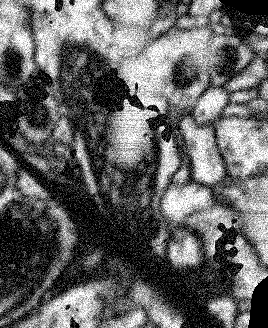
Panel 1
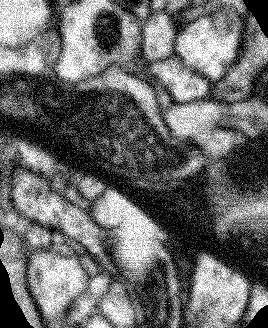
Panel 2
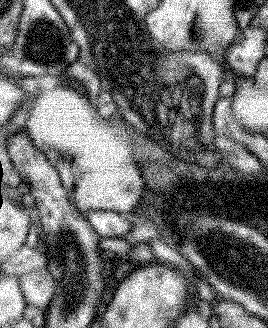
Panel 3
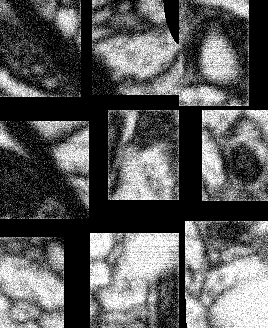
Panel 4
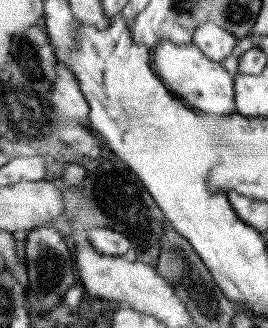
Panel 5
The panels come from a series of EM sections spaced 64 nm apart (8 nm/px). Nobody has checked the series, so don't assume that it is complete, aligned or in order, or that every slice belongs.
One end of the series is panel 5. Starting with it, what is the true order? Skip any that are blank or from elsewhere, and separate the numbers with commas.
5, 4, 1, 2, 3

